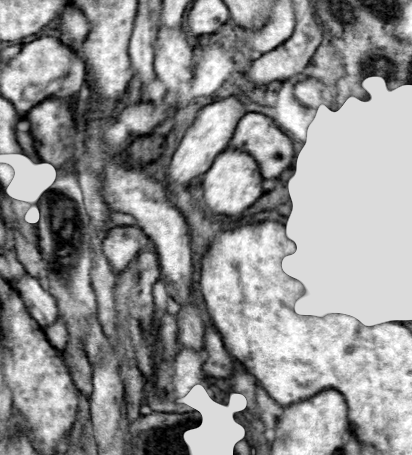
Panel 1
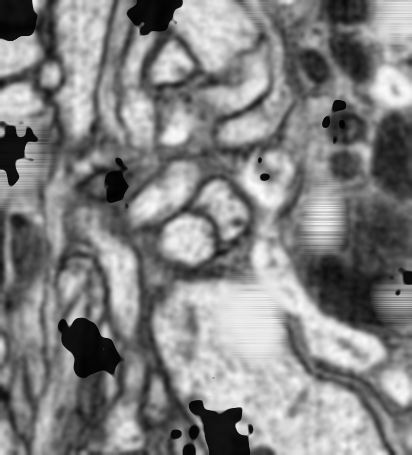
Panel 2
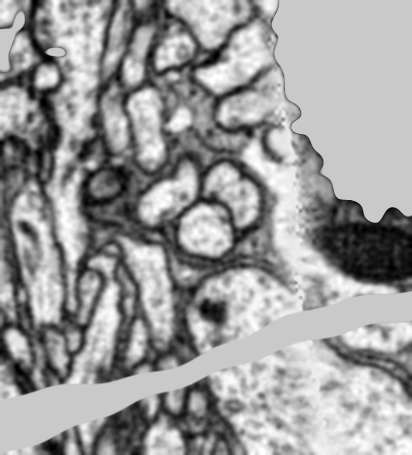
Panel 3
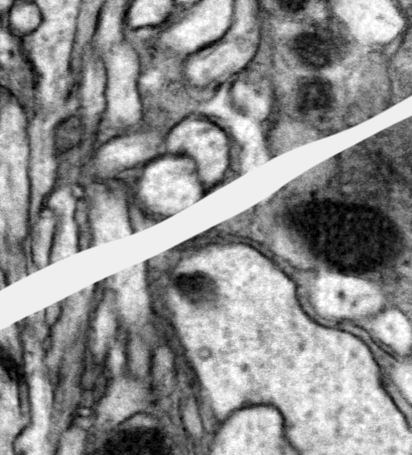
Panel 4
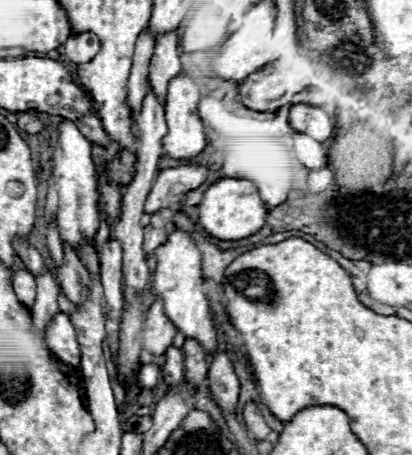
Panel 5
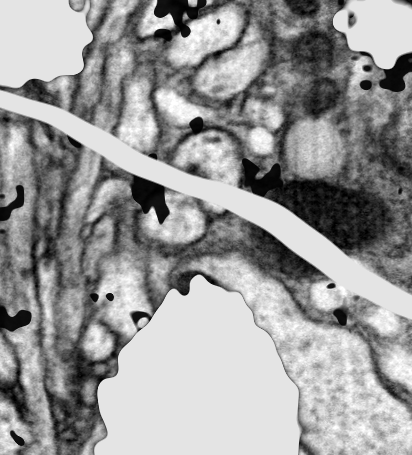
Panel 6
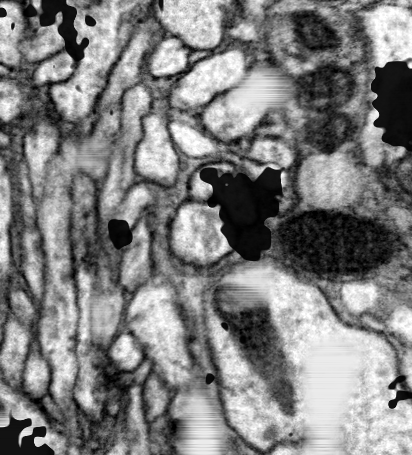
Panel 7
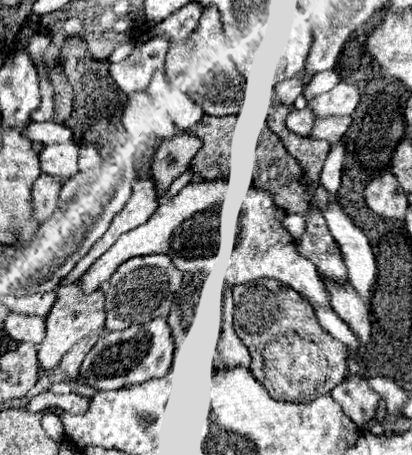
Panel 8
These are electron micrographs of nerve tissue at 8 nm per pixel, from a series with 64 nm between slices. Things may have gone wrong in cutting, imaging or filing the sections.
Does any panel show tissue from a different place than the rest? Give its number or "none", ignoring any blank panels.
8

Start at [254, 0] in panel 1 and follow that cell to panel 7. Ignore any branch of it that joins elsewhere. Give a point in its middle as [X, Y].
[194, 2]

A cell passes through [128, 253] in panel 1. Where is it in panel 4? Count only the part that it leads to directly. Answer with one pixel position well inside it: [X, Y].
[46, 222]

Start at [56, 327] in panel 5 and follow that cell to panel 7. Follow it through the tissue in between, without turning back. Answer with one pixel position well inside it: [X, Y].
[36, 383]

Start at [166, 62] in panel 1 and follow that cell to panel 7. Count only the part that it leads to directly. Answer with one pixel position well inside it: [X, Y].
[158, 162]

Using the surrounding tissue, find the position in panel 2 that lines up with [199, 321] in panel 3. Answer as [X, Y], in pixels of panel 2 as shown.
[167, 331]

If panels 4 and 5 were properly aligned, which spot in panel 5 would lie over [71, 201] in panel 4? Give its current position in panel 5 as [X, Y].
[139, 229]

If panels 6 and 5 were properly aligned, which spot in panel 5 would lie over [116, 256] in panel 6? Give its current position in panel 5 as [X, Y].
[172, 251]

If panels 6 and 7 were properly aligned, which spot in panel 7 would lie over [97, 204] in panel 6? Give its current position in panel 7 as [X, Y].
[132, 209]

